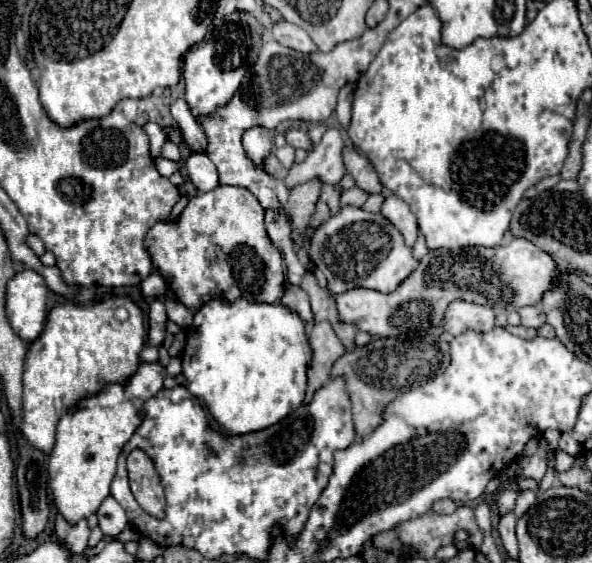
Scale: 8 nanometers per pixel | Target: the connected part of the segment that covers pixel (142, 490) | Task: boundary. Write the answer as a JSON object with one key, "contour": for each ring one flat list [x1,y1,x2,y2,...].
{"contour":[[134,449,128,455,128,477,130,477,130,489,136,497,136,501,154,517,164,515,164,489,160,485,160,475,156,473,156,467,152,459,142,449]]}

